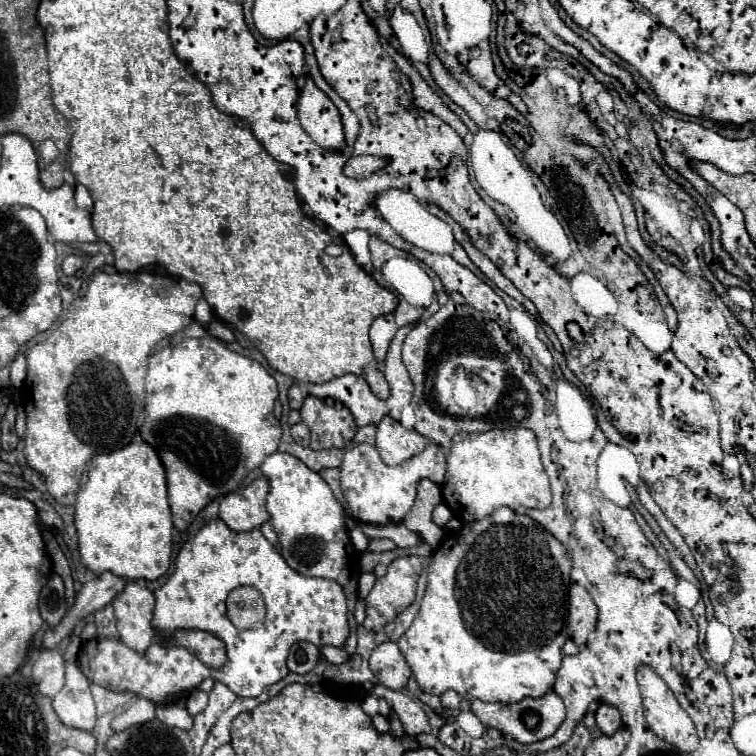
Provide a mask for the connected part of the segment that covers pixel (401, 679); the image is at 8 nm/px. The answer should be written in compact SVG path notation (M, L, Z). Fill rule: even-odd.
M382 642L370 656L370 670L376 674L378 682L392 688L402 690L412 676L412 670L398 650L396 642Z

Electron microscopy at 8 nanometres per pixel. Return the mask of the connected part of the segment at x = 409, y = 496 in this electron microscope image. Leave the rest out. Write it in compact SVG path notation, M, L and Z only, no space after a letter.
M358 444L350 448L344 454L344 460L340 466L340 482L342 482L342 492L348 500L352 518L362 524L374 524L374 526L400 524L416 500L418 482L422 478L428 478L428 462L424 462L424 458L430 458L432 452L434 452L434 446L426 448L416 458L410 458L398 466L386 466L372 444Z

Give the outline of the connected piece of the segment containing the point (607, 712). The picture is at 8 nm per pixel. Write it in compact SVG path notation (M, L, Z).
M600 704L600 708L596 710L596 724L604 734L614 734L616 730L622 728L622 718L618 708L610 706L610 704Z

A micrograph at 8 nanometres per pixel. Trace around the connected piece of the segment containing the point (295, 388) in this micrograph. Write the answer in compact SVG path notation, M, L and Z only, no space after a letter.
M292 384L290 390L288 390L288 400L290 400L290 408L292 410L300 410L302 406L302 400L304 400L304 394L302 394L302 388L298 384Z

